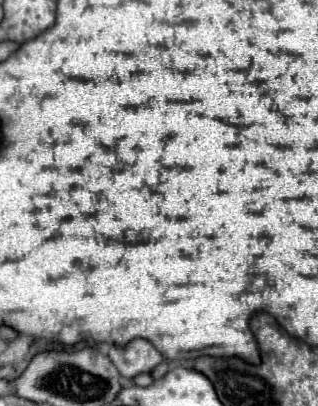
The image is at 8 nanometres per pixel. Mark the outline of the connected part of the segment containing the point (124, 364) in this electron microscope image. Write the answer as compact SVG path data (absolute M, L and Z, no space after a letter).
M134 338L124 346L110 346L108 352L114 366L124 378L134 378L136 374L150 372L162 362L162 354L144 338Z

